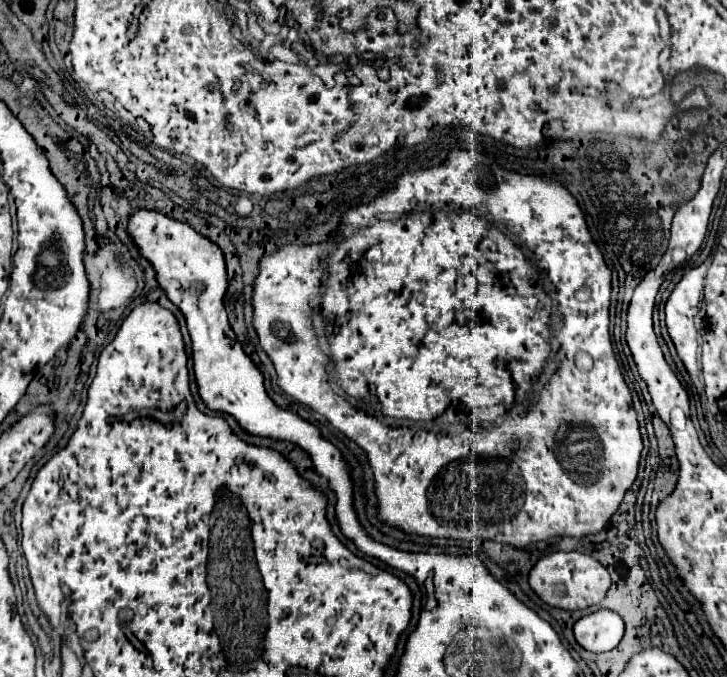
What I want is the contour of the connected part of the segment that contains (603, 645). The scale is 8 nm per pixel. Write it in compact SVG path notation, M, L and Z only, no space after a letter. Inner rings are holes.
M599 610L577 620L573 626L573 634L579 646L589 652L601 654L613 650L621 642L623 628L625 624L619 614L611 610Z

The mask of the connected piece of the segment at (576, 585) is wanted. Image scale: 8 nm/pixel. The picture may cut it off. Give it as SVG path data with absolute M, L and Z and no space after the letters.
M555 552L555 554L543 556L533 566L533 570L529 572L529 586L549 606L555 606L561 610L583 610L593 604L599 604L605 598L611 586L611 578L607 568L587 554Z

